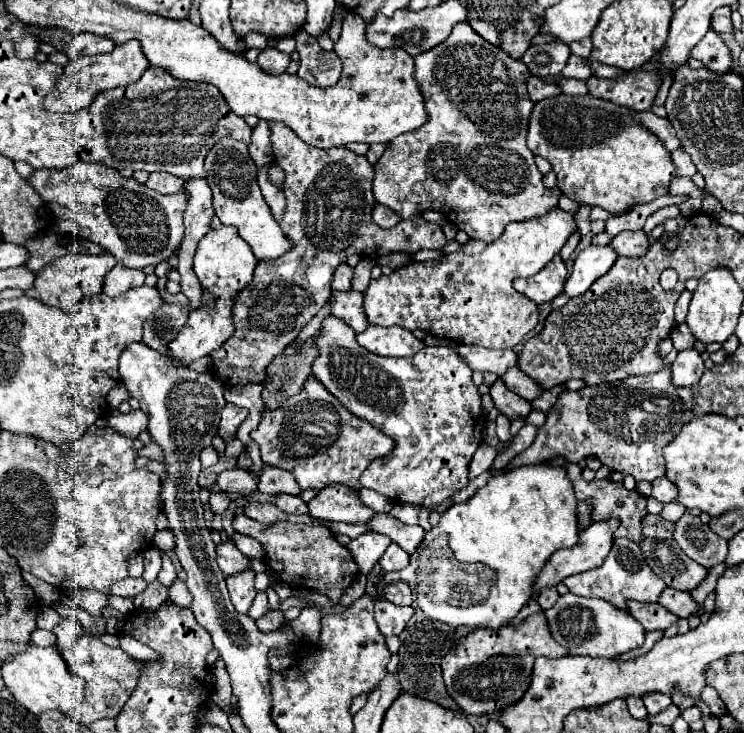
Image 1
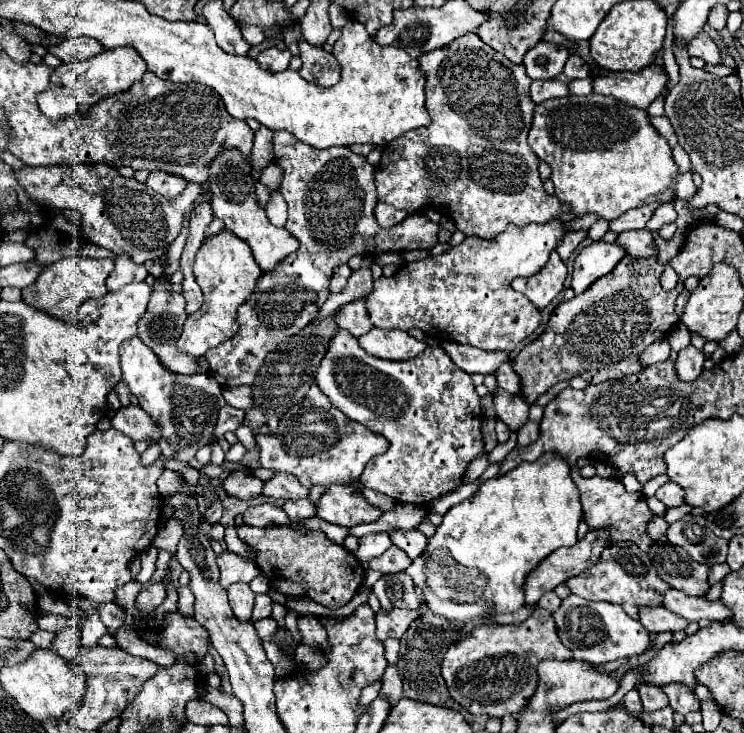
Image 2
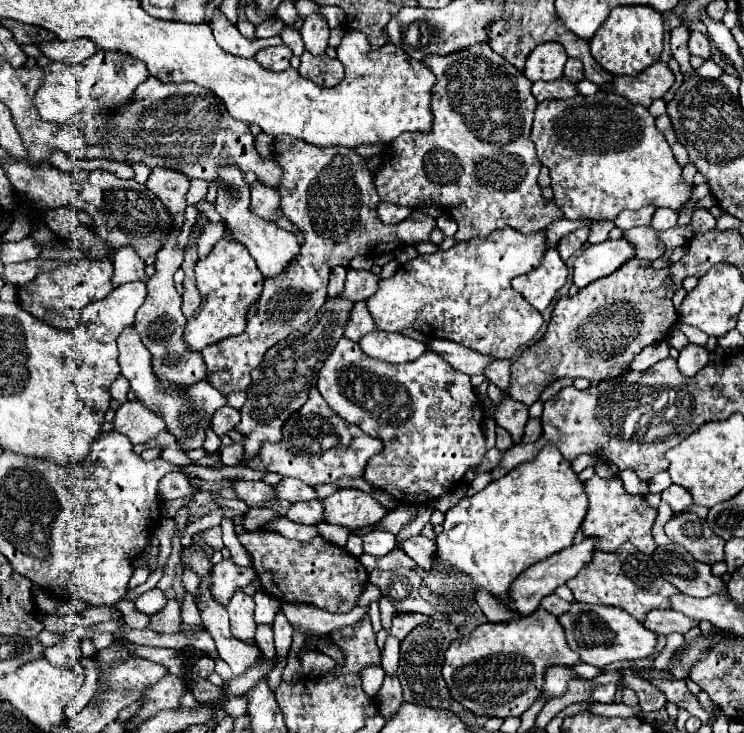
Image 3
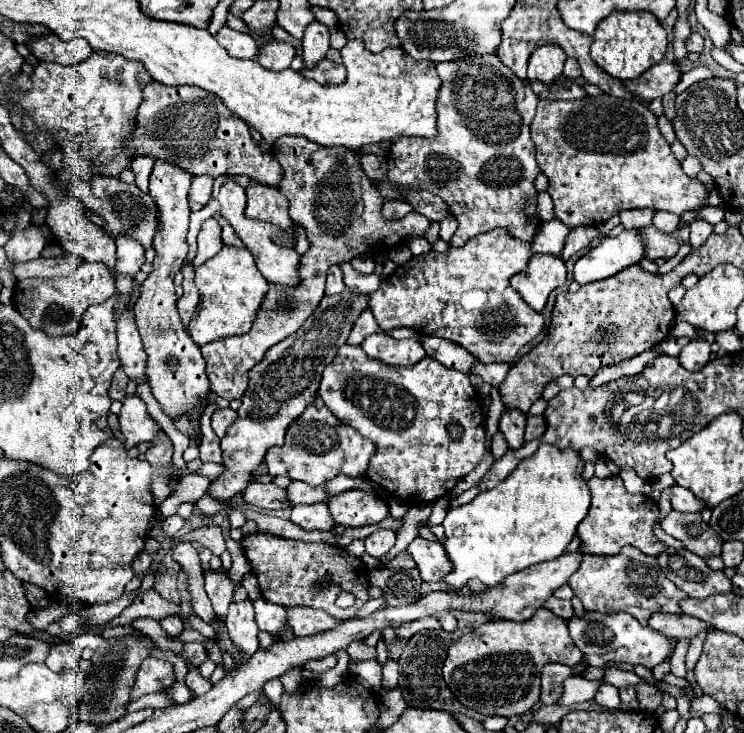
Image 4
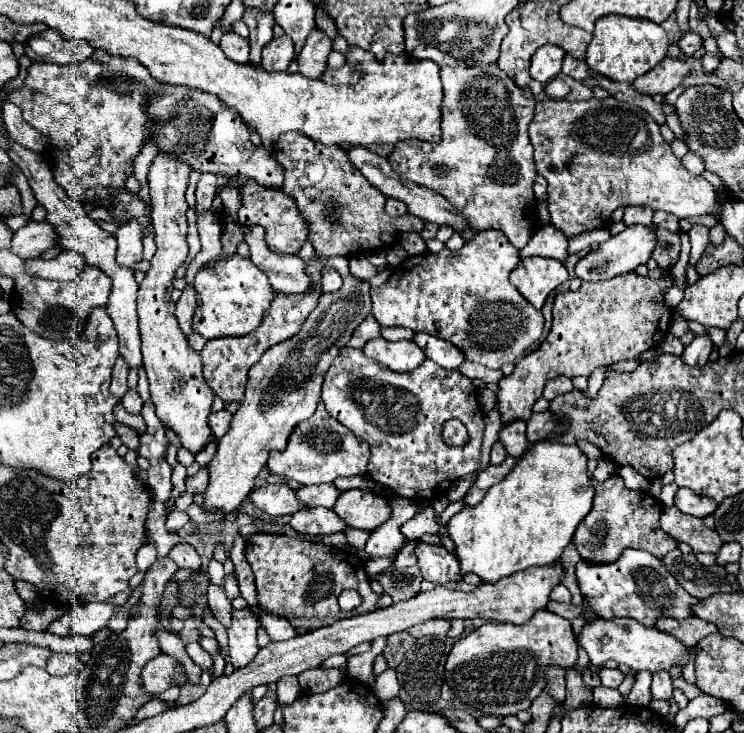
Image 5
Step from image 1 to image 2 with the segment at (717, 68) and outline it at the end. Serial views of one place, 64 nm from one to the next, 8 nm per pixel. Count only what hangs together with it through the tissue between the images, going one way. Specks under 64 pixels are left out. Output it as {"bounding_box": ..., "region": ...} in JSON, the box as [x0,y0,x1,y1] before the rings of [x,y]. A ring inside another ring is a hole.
{"bounding_box":[688,32,720,64],"region":[[[700,32],[698,36],[692,38],[692,42],[688,44],[688,54],[698,56],[708,64],[718,64],[720,62],[720,50],[718,50],[716,42],[712,38],[708,38],[704,32]]]}

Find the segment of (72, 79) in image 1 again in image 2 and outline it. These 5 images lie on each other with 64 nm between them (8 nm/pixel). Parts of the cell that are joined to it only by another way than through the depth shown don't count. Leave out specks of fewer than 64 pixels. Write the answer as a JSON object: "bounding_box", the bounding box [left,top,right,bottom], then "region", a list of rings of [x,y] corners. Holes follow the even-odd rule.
{"bounding_box":[36,48,146,118],"region":[[[114,48],[114,50],[104,50],[98,56],[82,62],[70,62],[70,64],[64,62],[54,68],[48,88],[36,96],[38,108],[48,118],[84,116],[96,102],[132,88],[132,84],[138,82],[144,76],[144,72],[146,64],[144,60],[140,60],[134,48]]]}

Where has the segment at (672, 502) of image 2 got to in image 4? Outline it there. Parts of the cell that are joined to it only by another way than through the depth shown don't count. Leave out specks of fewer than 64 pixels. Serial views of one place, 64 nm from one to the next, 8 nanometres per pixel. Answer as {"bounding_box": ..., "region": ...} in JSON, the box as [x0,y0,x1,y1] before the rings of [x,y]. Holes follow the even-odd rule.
{"bounding_box":[670,486,708,512],"region":[[[672,486],[670,500],[672,500],[672,508],[678,512],[702,512],[704,508],[708,508],[708,504],[696,500],[696,496],[692,496],[692,492],[688,492],[682,486]]]}

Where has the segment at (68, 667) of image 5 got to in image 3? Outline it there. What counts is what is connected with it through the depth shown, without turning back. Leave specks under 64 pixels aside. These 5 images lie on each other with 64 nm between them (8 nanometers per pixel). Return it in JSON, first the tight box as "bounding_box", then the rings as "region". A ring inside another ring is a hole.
{"bounding_box":[44,638,82,666],"region":[[[64,638],[56,646],[46,648],[44,658],[54,666],[76,666],[82,658],[80,652],[80,638]]]}

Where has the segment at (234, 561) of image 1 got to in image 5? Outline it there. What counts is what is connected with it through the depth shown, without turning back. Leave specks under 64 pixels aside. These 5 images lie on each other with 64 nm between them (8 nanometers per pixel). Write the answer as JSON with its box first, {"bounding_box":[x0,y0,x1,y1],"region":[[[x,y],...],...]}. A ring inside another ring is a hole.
{"bounding_box":[206,584,232,628],"region":[[[210,584],[206,594],[208,594],[208,606],[210,606],[210,610],[212,610],[212,616],[214,616],[224,628],[228,628],[228,624],[230,624],[230,620],[232,620],[232,606],[230,606],[230,600],[226,598],[224,590],[222,590],[220,586]]]}

